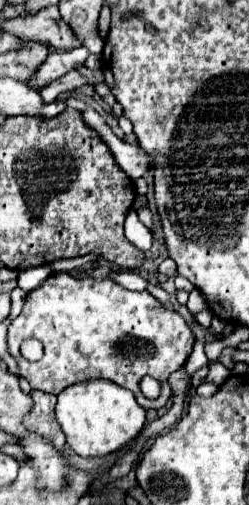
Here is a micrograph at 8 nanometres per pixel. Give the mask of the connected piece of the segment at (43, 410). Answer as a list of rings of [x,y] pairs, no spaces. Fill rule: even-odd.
[[[30,391],[30,397],[34,401],[32,409],[24,415],[22,427],[26,431],[32,431],[52,443],[56,449],[66,447],[66,439],[62,435],[62,429],[58,427],[58,421],[54,417],[54,405],[56,405],[56,395],[44,393],[44,391]]]

